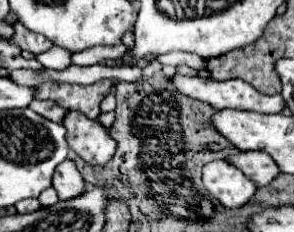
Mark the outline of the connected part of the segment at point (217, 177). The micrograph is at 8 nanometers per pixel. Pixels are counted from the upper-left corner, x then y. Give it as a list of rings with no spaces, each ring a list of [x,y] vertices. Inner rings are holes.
[[[226,160],[206,164],[202,170],[202,182],[216,200],[230,202],[230,208],[244,206],[256,192],[256,184]]]

